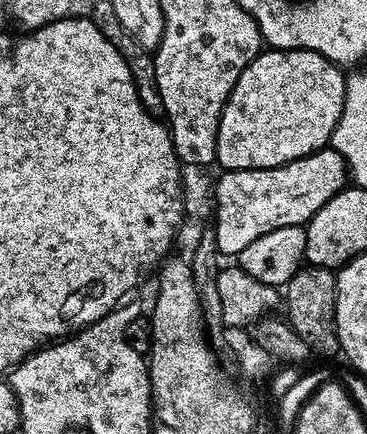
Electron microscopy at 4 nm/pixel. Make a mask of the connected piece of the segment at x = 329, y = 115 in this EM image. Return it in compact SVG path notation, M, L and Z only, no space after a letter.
M268 49L257 55L252 64L238 77L234 89L230 93L228 103L224 106L228 111L228 119L220 119L228 123L228 127L236 127L240 119L244 119L244 147L232 147L236 139L228 135L228 151L232 151L232 163L229 171L253 171L254 169L270 169L280 167L295 159L301 159L315 151L329 146L334 129L344 112L344 84L346 75L337 64L332 63L325 55L317 51L282 51Z

